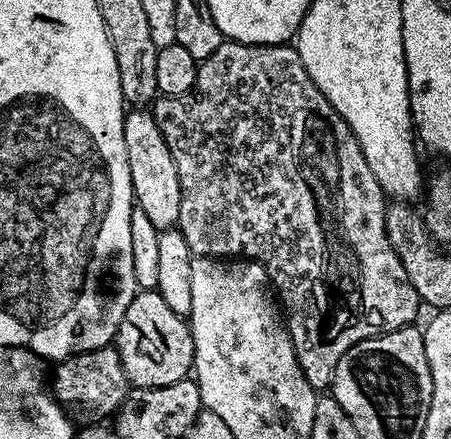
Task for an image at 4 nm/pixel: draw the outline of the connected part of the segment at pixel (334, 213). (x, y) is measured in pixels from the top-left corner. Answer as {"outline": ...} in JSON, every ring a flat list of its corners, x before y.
{"outline":[[225,40,214,51,214,56,197,65,196,83,189,94,177,98,157,97,150,112,156,117,158,128,166,140,166,148,170,148,170,156,174,156,174,168,178,168,178,184,182,188,182,212,178,229,190,252,197,258,251,260,264,265,269,283,278,291,278,302,286,319,288,334,292,337,292,347,298,356,302,376,306,376,313,390,324,392,331,387,338,360,342,360,342,356,354,348,354,344,379,334,388,334,403,326,411,326,417,321,416,313,422,309,422,303,414,284,410,284,406,276,406,268,402,268,402,260,388,239,384,219,385,192,374,172,370,172,370,164,366,164,366,156,346,120,338,116,330,100,326,100,326,96,322,96,320,89,312,83,312,77,306,72,295,45,247,46,244,42]]}

